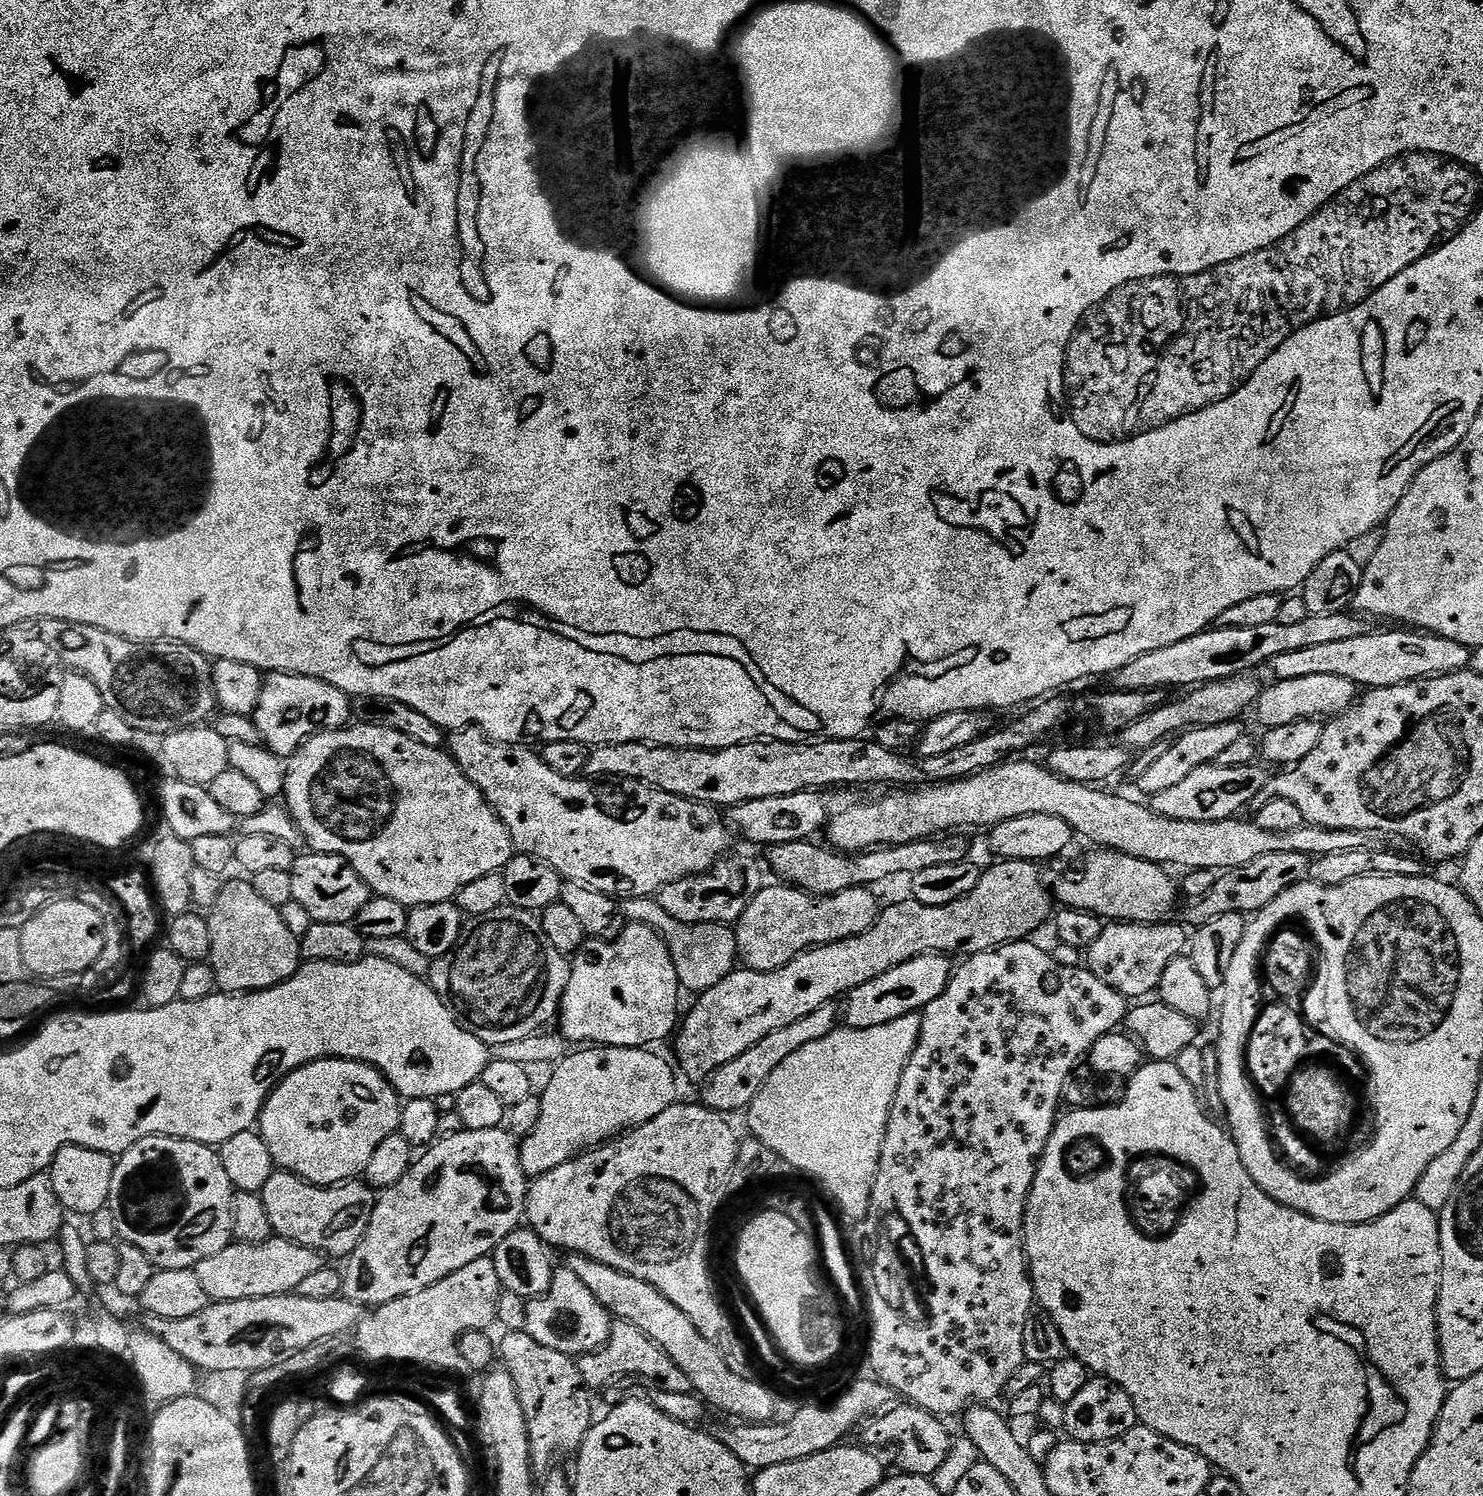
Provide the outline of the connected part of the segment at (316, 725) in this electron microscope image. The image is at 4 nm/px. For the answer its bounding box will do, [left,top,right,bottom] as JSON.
[251,672,353,758]

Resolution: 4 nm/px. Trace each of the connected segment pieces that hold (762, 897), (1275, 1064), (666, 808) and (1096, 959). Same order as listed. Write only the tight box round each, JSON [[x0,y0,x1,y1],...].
[[734,886,878,972],[1246,1002,1309,1098],[446,728,729,901],[1086,922,1190,998]]

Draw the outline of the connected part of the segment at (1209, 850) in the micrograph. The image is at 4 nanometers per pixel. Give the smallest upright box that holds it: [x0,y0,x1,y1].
[826,758,1366,870]

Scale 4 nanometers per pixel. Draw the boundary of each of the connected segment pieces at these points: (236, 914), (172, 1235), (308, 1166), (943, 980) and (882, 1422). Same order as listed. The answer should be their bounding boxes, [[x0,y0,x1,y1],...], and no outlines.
[[207,879,300,992],[107,1136,233,1269],[258,1058,402,1188],[842,952,952,1028],[863,1406,954,1478]]

